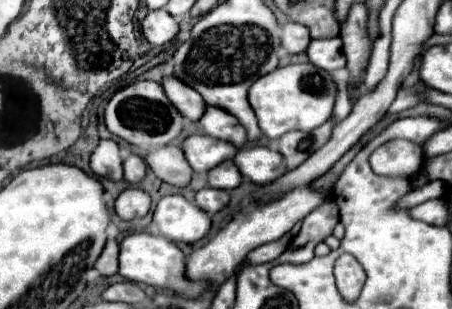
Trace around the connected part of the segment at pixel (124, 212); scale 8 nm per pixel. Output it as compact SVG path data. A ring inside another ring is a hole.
M124 189L116 203L114 203L116 215L124 221L144 217L150 211L150 195L142 189Z

